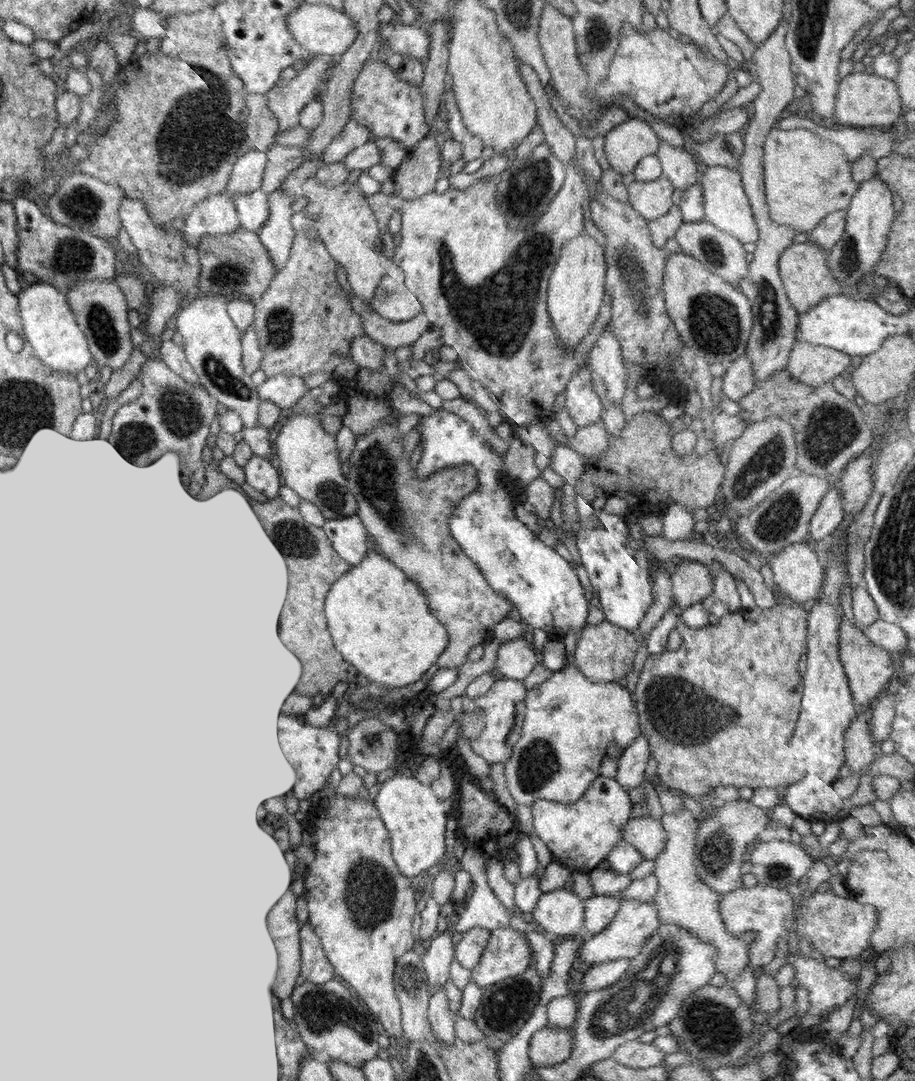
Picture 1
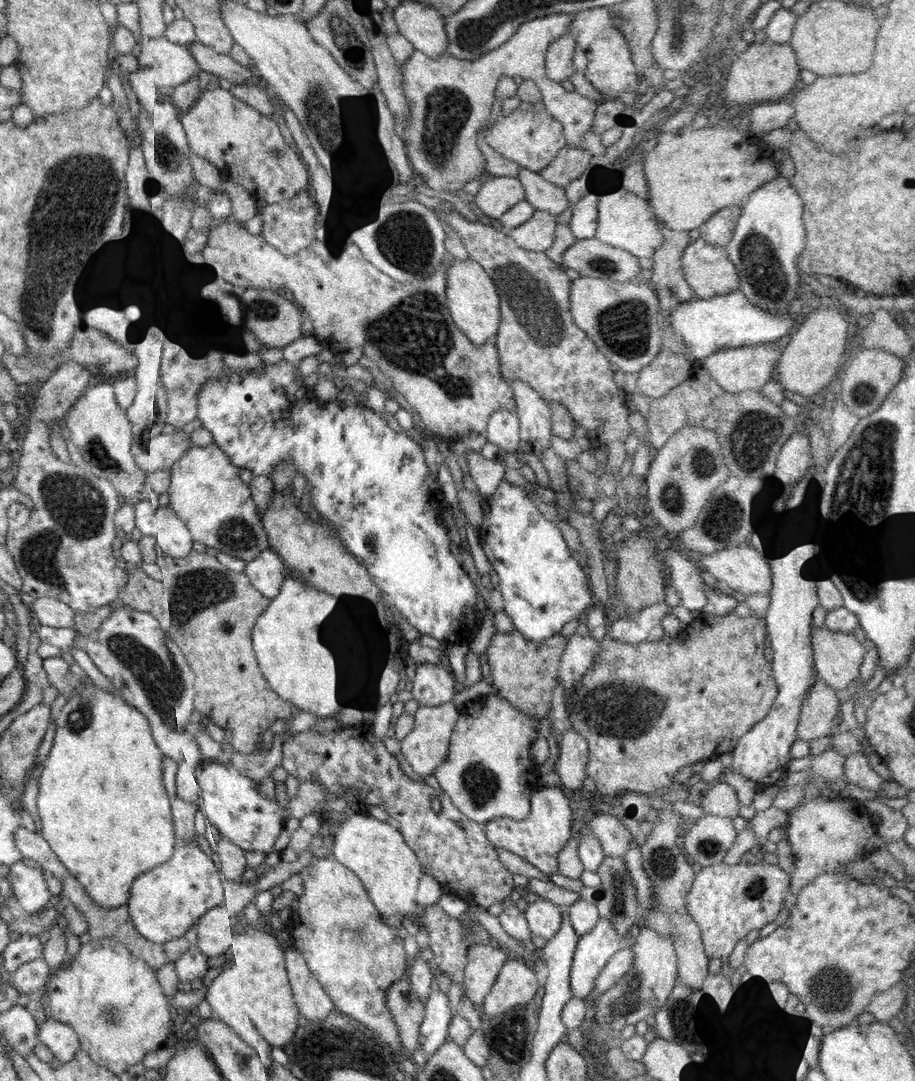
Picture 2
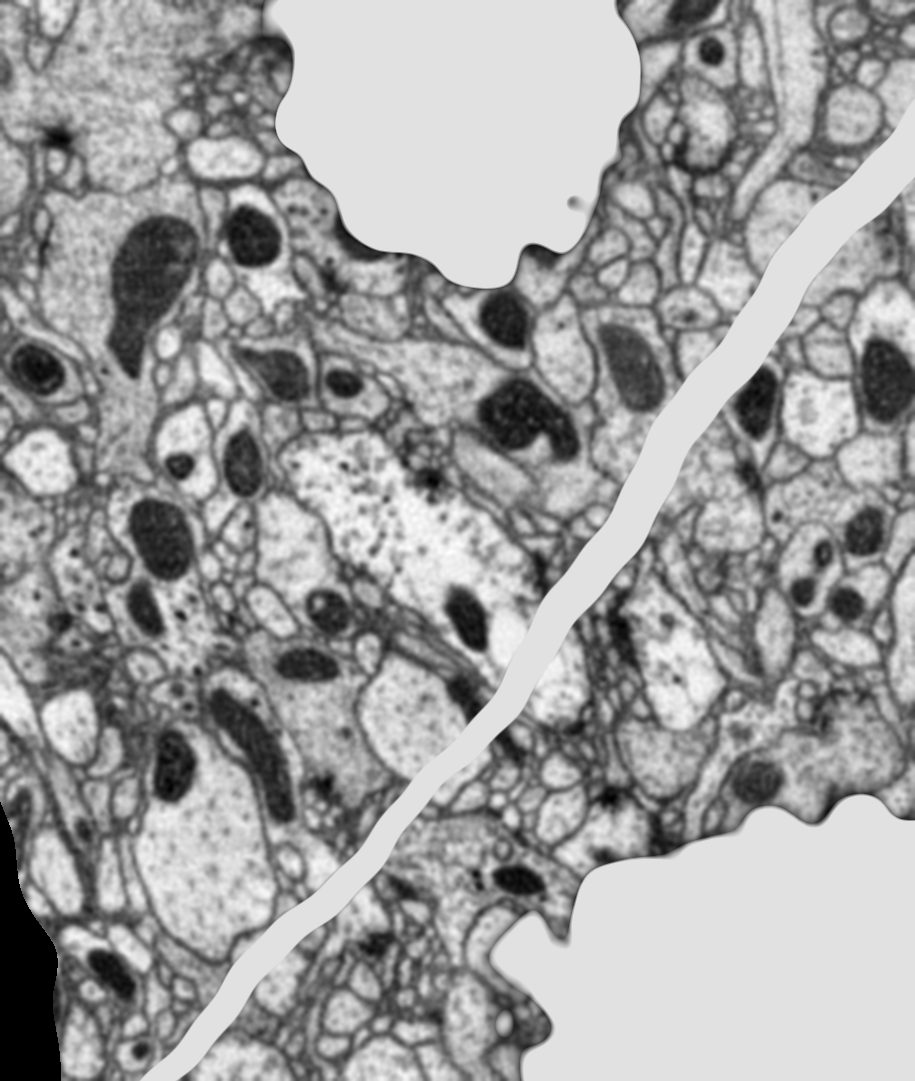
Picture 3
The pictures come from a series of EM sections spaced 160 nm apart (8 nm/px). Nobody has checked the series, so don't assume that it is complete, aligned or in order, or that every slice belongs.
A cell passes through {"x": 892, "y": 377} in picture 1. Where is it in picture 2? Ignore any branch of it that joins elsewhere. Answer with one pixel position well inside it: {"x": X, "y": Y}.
{"x": 815, "y": 350}

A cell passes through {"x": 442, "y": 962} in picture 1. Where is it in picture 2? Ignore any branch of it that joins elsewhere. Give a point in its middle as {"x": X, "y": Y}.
{"x": 434, "y": 1031}

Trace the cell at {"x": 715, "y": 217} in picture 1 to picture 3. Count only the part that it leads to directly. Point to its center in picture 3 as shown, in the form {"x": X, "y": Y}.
{"x": 736, "y": 289}

